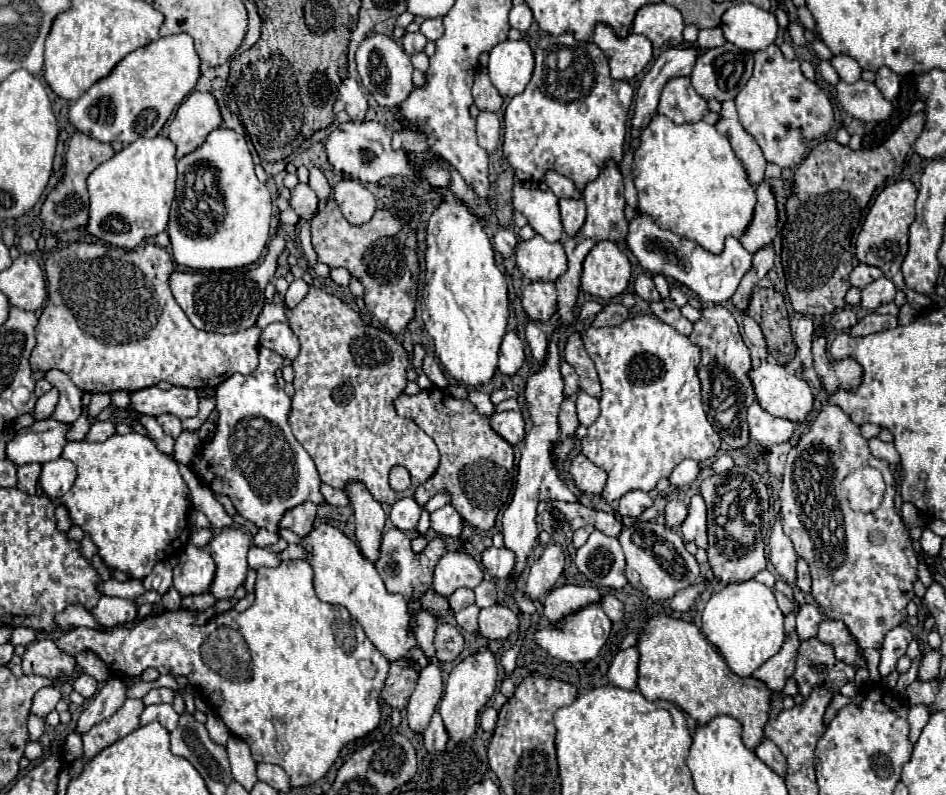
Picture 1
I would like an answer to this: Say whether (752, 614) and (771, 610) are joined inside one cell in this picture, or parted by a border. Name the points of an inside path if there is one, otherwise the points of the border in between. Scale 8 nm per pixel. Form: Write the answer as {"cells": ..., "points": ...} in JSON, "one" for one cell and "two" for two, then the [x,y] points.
{"cells":"one","points":[[759,608]]}

